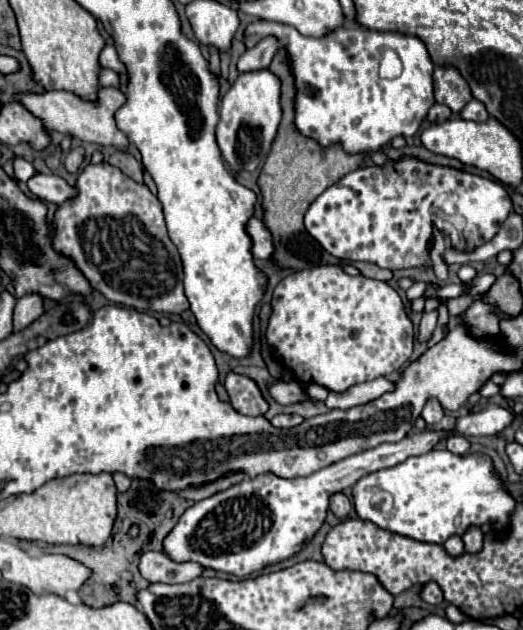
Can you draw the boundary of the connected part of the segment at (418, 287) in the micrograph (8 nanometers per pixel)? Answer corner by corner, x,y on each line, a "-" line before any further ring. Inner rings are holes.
415,282
412,285
412,288
408,288
408,290
406,290
406,296
408,296
410,300
414,300
414,298
420,298
420,296
422,296
422,292
424,292
428,286
433,287
435,290
440,288
438,285
430,282

